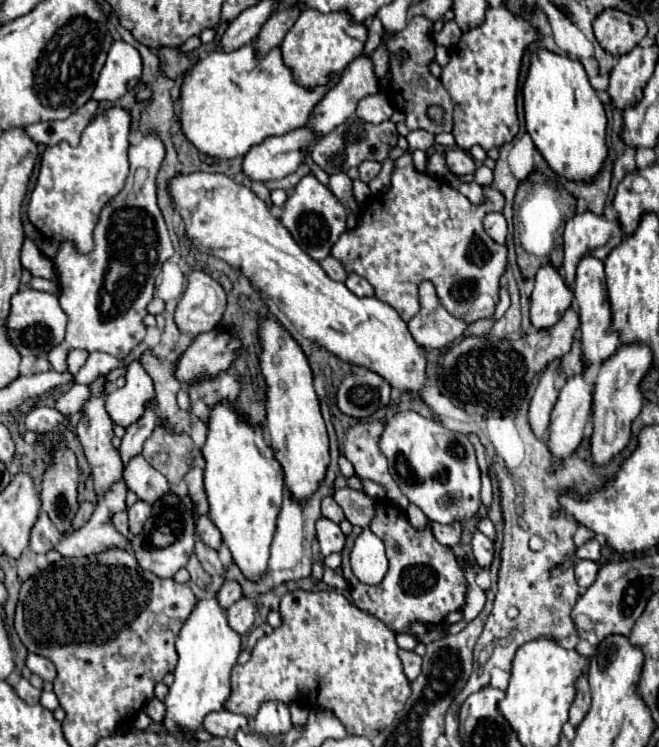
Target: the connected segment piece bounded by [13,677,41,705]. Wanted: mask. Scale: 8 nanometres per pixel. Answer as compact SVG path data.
M21 677L21 681L19 681L13 689L15 689L15 693L17 693L25 703L29 703L29 705L37 705L37 703L39 703L39 695L41 695L41 691L35 689L27 679Z

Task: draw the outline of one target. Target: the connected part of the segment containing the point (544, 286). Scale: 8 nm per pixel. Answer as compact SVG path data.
M549 263L535 275L535 289L531 295L531 325L535 329L551 329L571 307L573 291L565 285L559 271Z

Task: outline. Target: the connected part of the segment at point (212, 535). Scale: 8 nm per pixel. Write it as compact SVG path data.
M199 515L199 519L195 521L195 527L197 527L197 533L203 539L203 543L207 543L213 549L219 549L219 545L221 545L221 533L213 525L209 515Z

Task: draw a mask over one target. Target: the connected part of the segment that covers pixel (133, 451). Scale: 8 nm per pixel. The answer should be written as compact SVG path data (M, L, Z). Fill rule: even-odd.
M153 403L147 405L145 409L145 415L133 423L131 427L127 427L127 433L125 437L121 439L121 447L119 447L119 455L121 455L121 461L123 465L127 465L127 461L131 457L137 457L141 453L141 447L145 443L145 439L153 433L157 421L155 421L155 413L153 413Z

